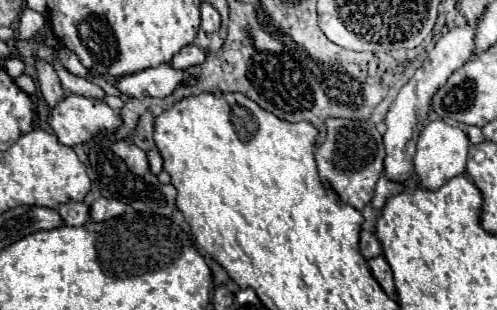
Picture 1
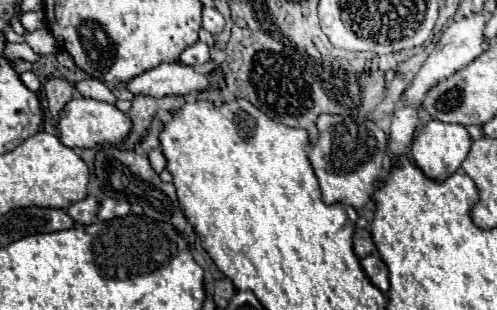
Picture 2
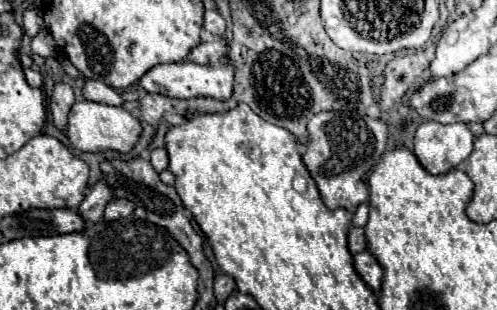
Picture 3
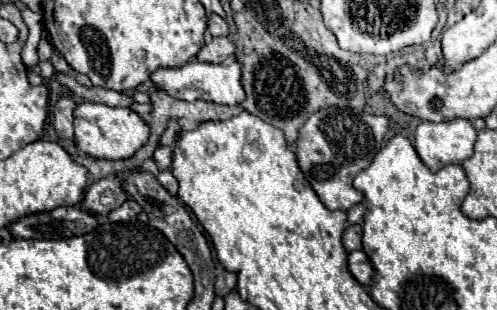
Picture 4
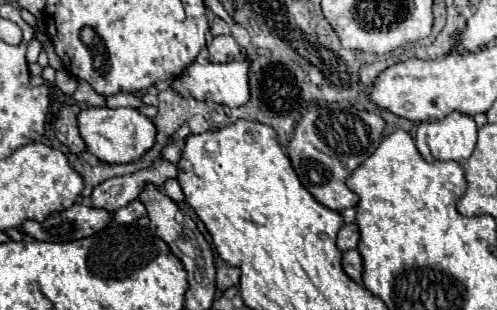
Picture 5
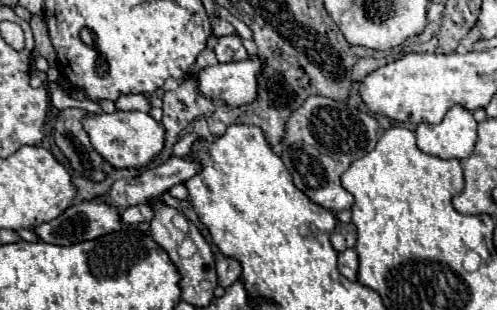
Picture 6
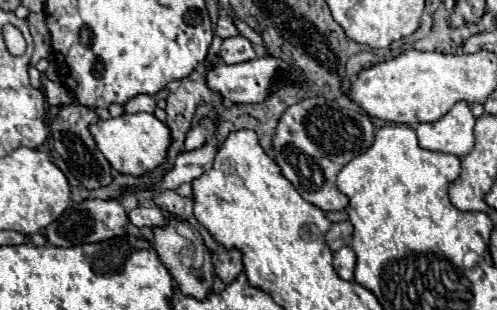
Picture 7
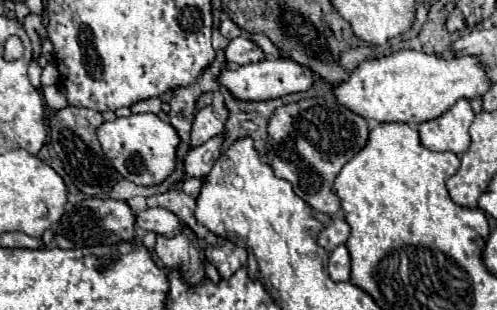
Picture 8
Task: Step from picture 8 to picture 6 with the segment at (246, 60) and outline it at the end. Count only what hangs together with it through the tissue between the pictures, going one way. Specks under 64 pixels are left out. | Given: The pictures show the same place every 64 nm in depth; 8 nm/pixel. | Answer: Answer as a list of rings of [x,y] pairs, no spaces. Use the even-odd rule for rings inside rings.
[[[236,34],[218,38],[218,46],[214,52],[216,52],[218,62],[236,62],[236,60],[250,58],[250,54],[246,52],[246,48],[242,44],[242,38]]]

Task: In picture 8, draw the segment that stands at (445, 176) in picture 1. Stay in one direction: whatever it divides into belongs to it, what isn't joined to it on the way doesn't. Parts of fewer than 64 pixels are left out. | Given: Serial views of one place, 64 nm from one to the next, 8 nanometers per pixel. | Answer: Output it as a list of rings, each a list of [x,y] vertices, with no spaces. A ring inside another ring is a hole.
[[[462,98],[442,116],[418,126],[420,142],[428,150],[450,150],[454,154],[462,154],[470,146],[468,128],[472,120],[474,112],[470,108],[470,100]]]

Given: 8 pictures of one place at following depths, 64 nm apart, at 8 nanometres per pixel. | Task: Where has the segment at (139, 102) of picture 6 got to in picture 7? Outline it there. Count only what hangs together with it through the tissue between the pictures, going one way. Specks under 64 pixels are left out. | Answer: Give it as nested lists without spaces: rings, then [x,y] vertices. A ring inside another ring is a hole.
[[[136,96],[128,104],[124,104],[126,112],[136,114],[136,112],[154,112],[156,110],[156,100],[152,96]]]

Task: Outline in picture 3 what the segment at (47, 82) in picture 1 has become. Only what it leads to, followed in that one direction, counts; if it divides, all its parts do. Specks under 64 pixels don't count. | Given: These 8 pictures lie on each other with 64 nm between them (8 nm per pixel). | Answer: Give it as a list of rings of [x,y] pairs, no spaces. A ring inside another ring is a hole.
[[[64,82],[56,84],[54,92],[52,92],[52,100],[50,100],[50,110],[52,110],[54,126],[60,132],[66,132],[68,114],[70,114],[72,104],[74,104],[74,92],[72,92],[72,88],[68,84],[64,84]]]

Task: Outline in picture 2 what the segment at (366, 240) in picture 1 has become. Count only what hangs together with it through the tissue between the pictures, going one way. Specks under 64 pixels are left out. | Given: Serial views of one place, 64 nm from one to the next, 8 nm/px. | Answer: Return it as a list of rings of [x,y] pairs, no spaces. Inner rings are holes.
[[[356,228],[354,230],[354,254],[360,258],[360,256],[368,256],[372,250],[374,250],[374,244],[372,244],[370,232],[364,228]]]

